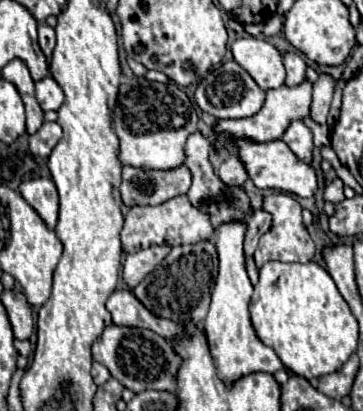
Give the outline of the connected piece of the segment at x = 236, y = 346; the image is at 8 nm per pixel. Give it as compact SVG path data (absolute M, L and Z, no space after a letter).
M246 220L242 222L224 222L216 228L214 244L220 258L220 272L212 290L212 304L208 316L204 320L204 330L208 336L210 354L218 368L218 374L224 382L234 382L236 378L250 374L250 372L278 372L284 370L280 358L272 348L262 344L250 324L248 304L252 296L252 284L246 272L246 258L244 258L244 238L246 238Z

